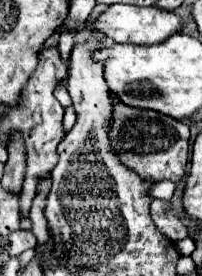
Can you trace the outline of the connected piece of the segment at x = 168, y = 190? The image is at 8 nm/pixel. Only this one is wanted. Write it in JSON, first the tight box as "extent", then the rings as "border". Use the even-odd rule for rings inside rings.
{"extent":[149,180,174,199],"border":[[[164,180],[161,182],[155,183],[153,189],[150,189],[149,196],[152,199],[170,199],[174,193],[174,183],[170,180]]]}

